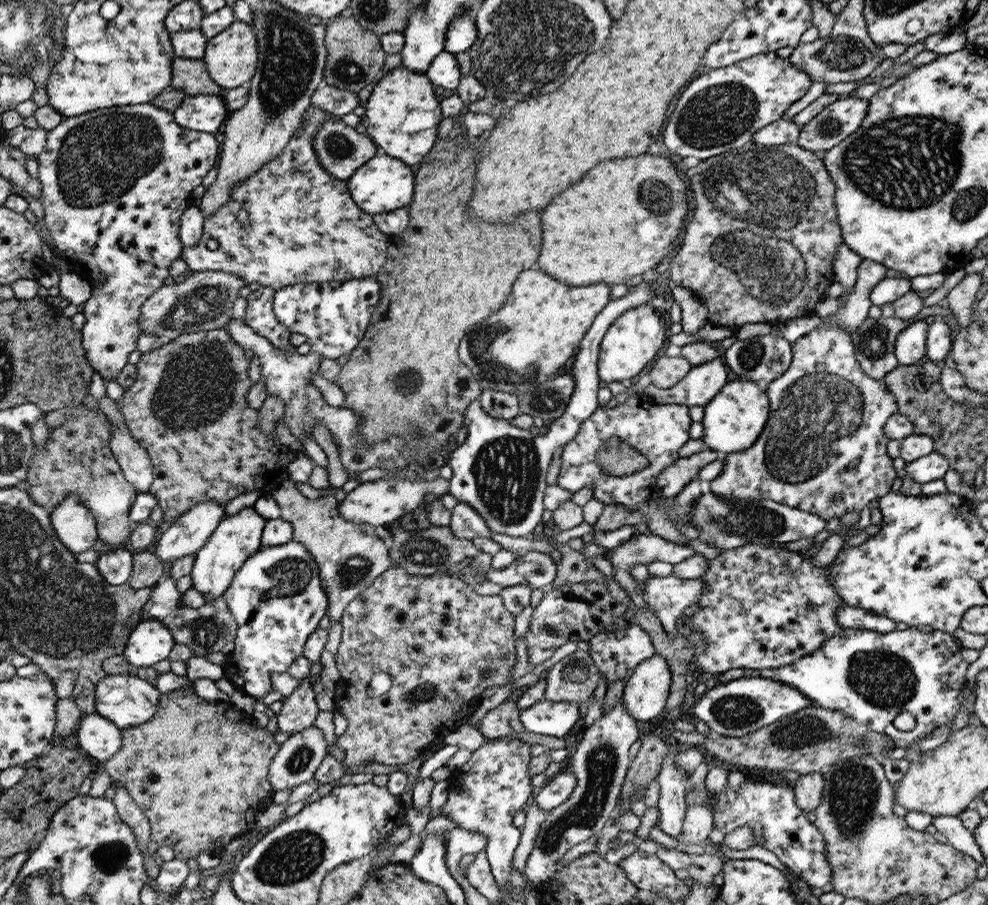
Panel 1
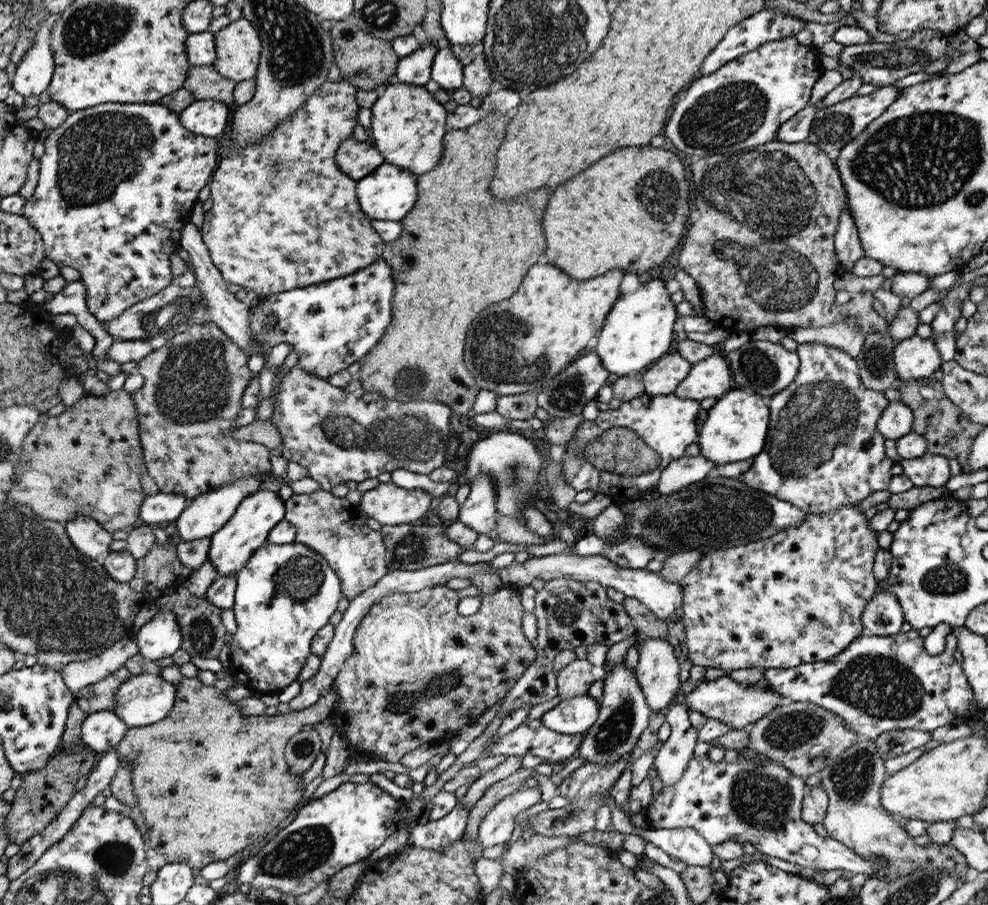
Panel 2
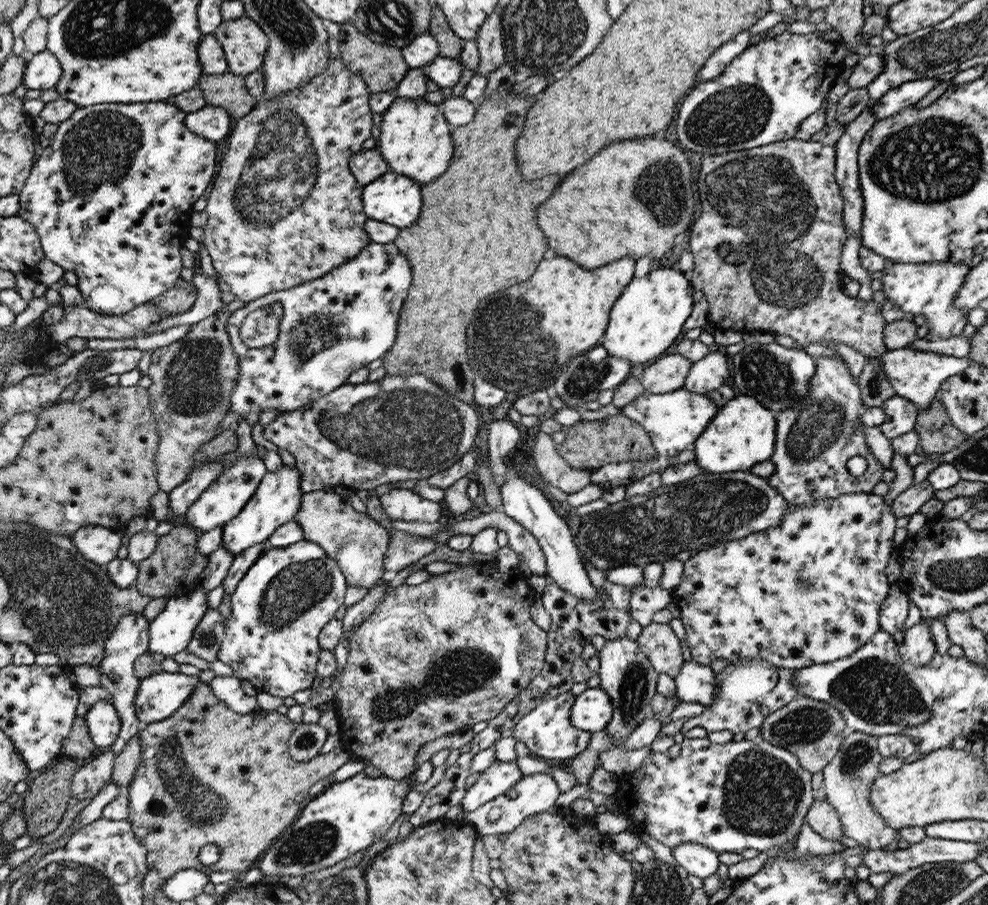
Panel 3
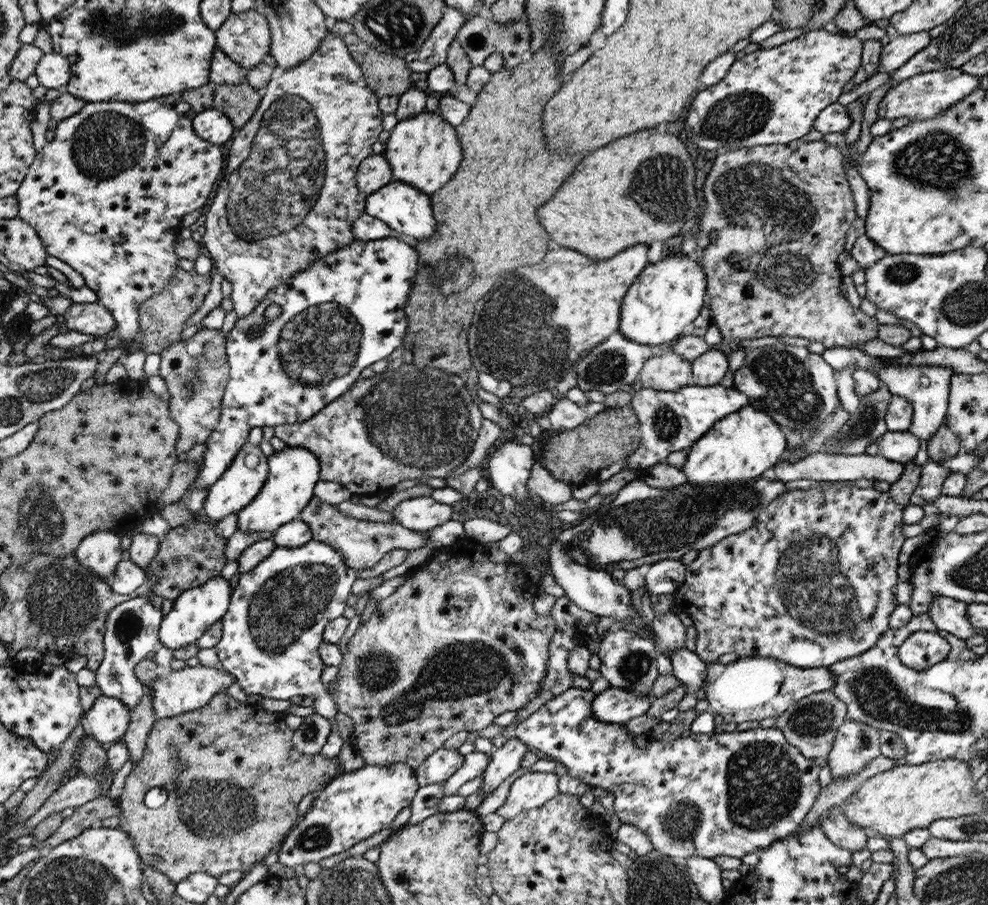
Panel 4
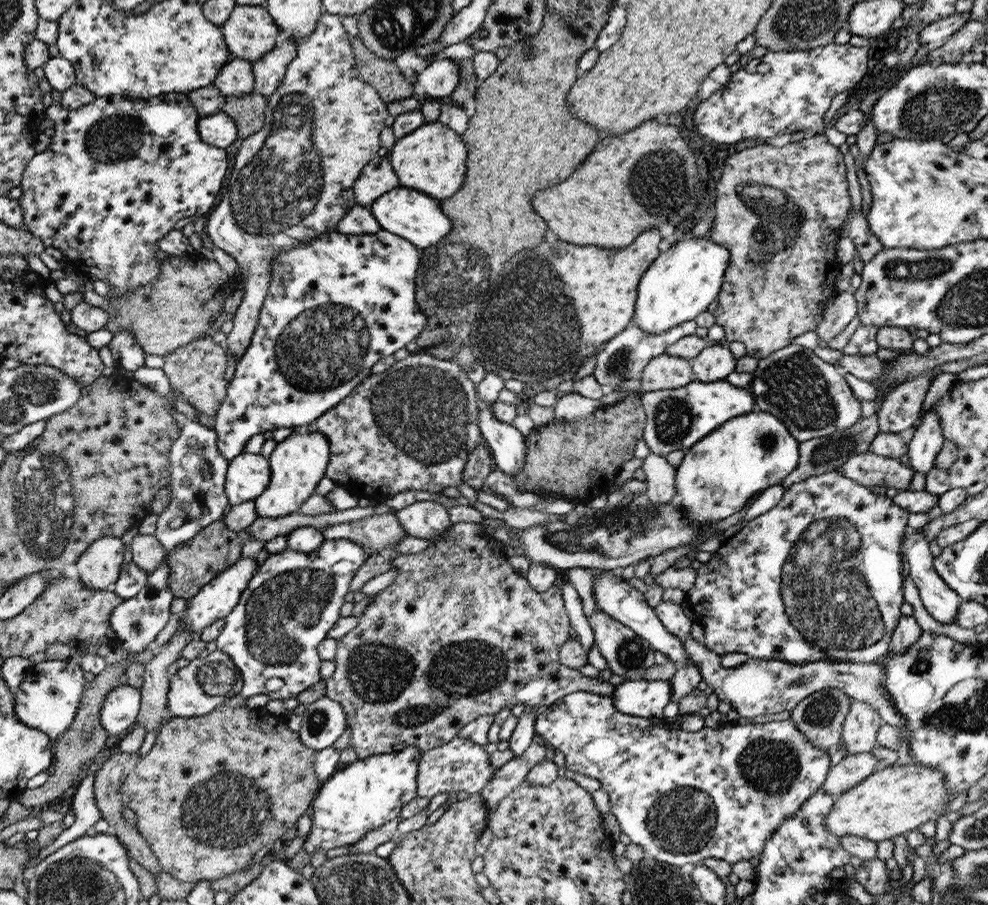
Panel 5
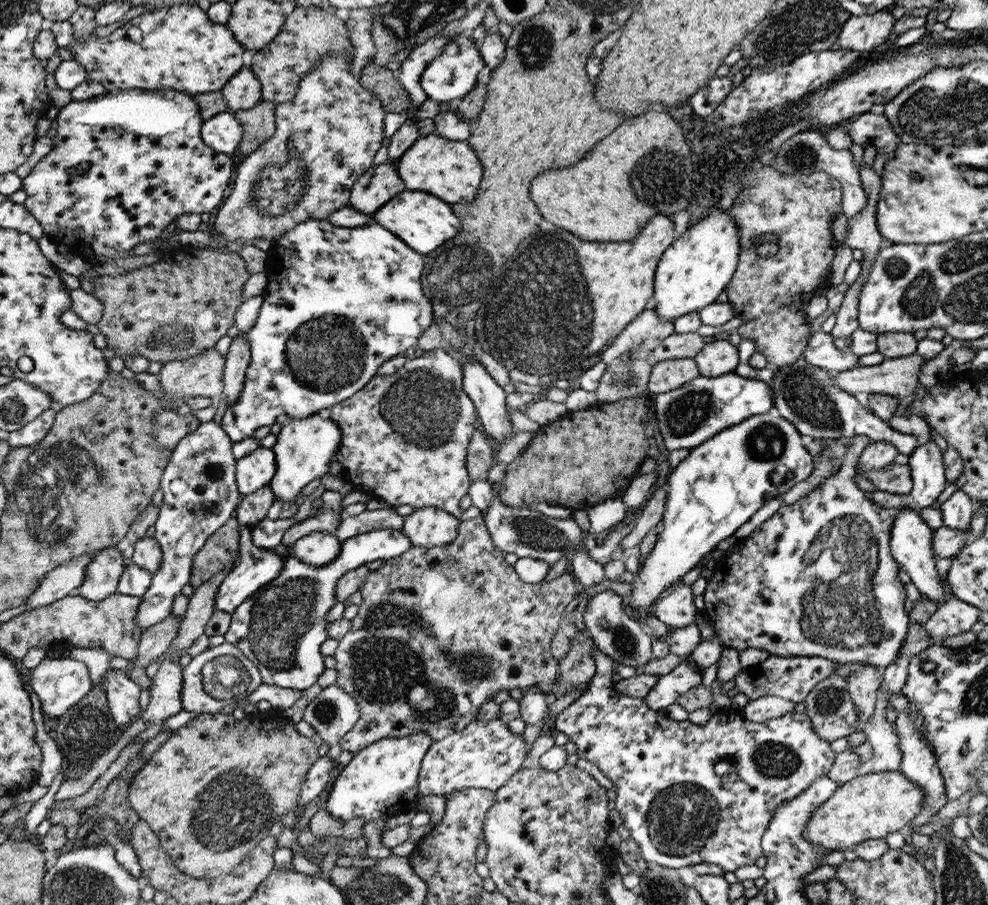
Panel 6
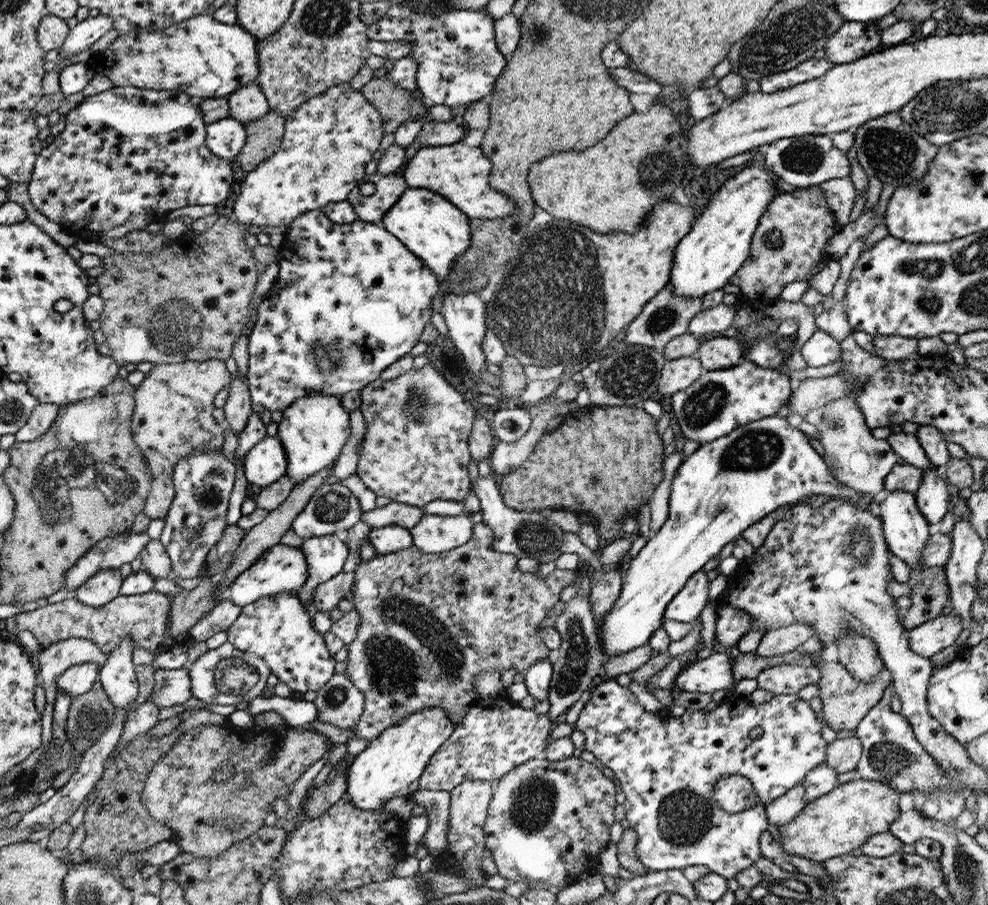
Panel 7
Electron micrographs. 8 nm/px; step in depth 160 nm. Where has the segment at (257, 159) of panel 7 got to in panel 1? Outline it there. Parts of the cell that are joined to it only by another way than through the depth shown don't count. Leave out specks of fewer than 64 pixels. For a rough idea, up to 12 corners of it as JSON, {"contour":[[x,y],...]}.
{"contour":[[174,57],[170,88],[186,95],[222,95],[204,60]]}

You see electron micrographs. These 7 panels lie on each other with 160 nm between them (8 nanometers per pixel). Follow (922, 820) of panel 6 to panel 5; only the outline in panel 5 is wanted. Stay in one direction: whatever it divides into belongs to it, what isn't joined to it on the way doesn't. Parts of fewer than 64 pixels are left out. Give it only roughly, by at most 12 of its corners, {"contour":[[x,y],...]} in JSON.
{"contour":[[682,639],[719,702],[749,721],[834,688],[899,728],[898,766],[918,765],[884,665],[748,657],[736,668]]}

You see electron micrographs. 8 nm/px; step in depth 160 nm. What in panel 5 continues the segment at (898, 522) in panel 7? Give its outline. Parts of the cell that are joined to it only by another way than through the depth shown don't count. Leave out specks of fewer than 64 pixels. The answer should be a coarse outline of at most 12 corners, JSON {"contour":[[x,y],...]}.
{"contour":[[921,529],[902,538],[902,556],[928,614],[954,623],[962,600],[934,571]]}

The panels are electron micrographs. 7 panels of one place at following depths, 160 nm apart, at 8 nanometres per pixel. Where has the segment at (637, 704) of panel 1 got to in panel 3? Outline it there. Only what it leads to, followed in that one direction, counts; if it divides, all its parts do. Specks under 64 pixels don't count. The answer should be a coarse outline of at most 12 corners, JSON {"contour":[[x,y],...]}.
{"contour":[[650,623],[635,641],[659,676],[674,679],[682,641],[669,624]]}

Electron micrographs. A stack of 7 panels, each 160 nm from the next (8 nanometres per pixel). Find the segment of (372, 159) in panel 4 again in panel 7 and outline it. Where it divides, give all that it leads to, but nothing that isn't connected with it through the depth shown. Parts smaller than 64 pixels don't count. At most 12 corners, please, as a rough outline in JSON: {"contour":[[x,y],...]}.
{"contour":[[375,171],[364,181],[375,185],[363,196],[358,188],[347,202],[358,219],[378,225],[409,186],[396,173]]}

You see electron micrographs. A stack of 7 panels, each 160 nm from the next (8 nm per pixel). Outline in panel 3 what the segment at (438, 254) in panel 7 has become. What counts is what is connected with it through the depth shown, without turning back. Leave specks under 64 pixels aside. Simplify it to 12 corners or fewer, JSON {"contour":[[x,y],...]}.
{"contour":[[390,171],[364,188],[372,220],[403,229],[420,219],[421,185]]}

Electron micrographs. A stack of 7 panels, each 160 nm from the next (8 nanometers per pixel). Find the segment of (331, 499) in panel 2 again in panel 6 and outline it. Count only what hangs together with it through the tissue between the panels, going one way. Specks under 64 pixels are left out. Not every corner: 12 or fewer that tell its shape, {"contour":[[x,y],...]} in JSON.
{"contour":[[390,509],[348,516],[338,541],[386,528],[401,530],[404,516]]}

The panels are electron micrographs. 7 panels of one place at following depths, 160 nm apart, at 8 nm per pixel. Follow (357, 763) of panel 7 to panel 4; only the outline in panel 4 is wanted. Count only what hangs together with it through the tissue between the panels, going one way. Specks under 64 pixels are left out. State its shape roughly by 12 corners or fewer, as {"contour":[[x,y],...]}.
{"contour":[[403,762],[341,771],[277,861],[320,862],[390,828],[420,785]]}

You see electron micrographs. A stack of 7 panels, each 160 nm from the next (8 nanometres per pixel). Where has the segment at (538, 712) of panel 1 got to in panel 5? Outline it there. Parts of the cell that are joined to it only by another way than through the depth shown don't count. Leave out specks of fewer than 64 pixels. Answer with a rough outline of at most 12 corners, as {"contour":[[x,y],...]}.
{"contour":[[632,680],[610,695],[615,709],[662,717],[671,681]]}

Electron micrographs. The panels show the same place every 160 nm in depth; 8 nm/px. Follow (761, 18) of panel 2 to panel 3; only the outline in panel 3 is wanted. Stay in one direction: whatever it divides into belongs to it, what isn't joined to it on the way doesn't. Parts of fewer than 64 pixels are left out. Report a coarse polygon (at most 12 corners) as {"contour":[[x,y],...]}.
{"contour":[[749,29],[721,44],[700,78],[714,80],[749,47]]}

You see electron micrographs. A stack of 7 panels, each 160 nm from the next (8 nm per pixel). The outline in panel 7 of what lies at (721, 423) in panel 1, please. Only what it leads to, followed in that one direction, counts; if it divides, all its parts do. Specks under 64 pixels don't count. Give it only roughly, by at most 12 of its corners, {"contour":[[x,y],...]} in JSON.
{"contour":[[778,414],[684,457],[598,624],[646,645],[690,577],[816,494],[873,506]]}

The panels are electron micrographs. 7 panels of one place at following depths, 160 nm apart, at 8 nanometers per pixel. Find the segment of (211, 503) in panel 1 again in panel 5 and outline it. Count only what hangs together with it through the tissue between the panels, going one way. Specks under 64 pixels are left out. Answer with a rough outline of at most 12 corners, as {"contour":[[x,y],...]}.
{"contour":[[244,451],[229,460],[230,506],[257,499],[271,478],[269,459]]}

